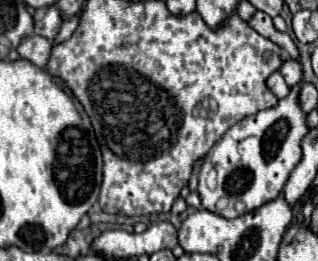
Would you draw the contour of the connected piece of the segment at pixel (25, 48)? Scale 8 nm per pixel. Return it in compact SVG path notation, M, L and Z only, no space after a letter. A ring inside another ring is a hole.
M28 36L28 38L22 40L22 44L18 48L20 58L32 62L38 68L46 66L46 62L50 58L50 52L52 52L52 42L44 40L42 36Z

